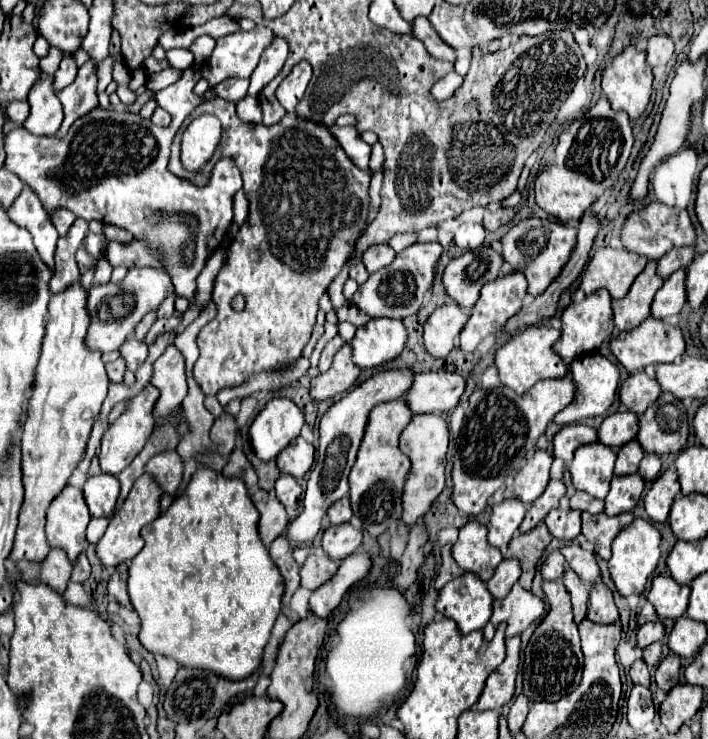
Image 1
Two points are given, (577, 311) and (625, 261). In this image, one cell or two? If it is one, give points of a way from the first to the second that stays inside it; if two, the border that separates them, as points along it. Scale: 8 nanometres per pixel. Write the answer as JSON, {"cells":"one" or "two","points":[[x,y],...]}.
{"cells":"two","points":[[586,296],[592,295],[599,289],[605,288],[606,290],[608,290],[608,292],[610,292],[610,296],[612,296],[613,299]]}

